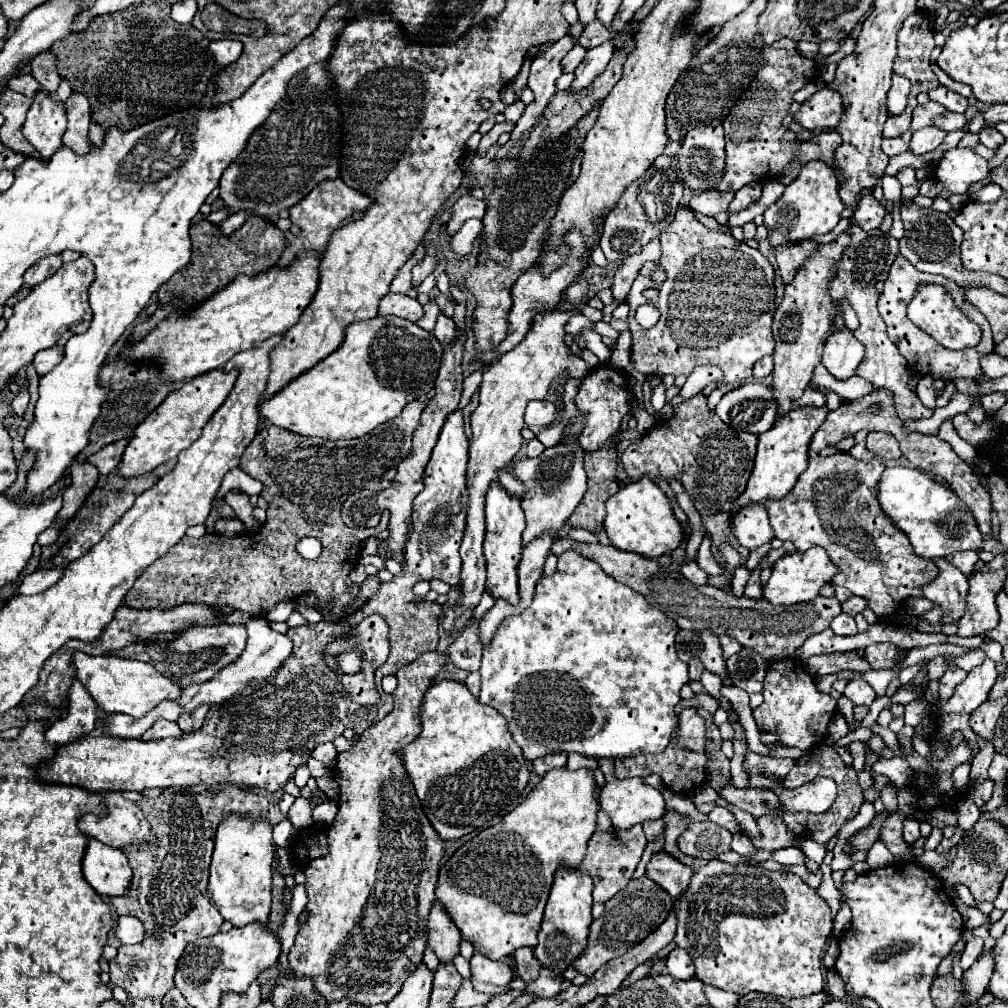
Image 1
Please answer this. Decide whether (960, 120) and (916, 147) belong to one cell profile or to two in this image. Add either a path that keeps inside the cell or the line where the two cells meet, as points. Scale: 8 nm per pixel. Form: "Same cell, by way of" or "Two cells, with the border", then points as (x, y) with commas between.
Two cells, with the border (913, 130), (919, 130), (924, 129), (925, 127), (935, 126), (939, 129), (942, 129), (943, 131), (946, 131), (947, 133)

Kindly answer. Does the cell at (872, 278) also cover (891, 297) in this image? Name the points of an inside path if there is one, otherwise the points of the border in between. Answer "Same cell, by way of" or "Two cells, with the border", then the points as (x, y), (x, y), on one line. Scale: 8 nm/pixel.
Two cells, with the border (900, 254), (896, 256), (895, 261), (891, 265), (888, 279), (884, 284), (884, 291), (881, 293), (878, 302), (878, 312), (885, 322), (889, 337)

